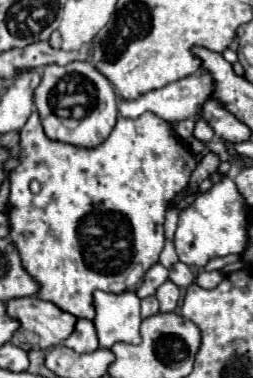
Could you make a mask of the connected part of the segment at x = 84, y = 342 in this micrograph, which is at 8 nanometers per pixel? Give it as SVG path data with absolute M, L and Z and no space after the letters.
M79 318L77 324L75 324L73 334L65 340L65 346L75 350L75 352L93 352L93 350L97 350L99 342L97 342L97 332L95 332L93 322Z

